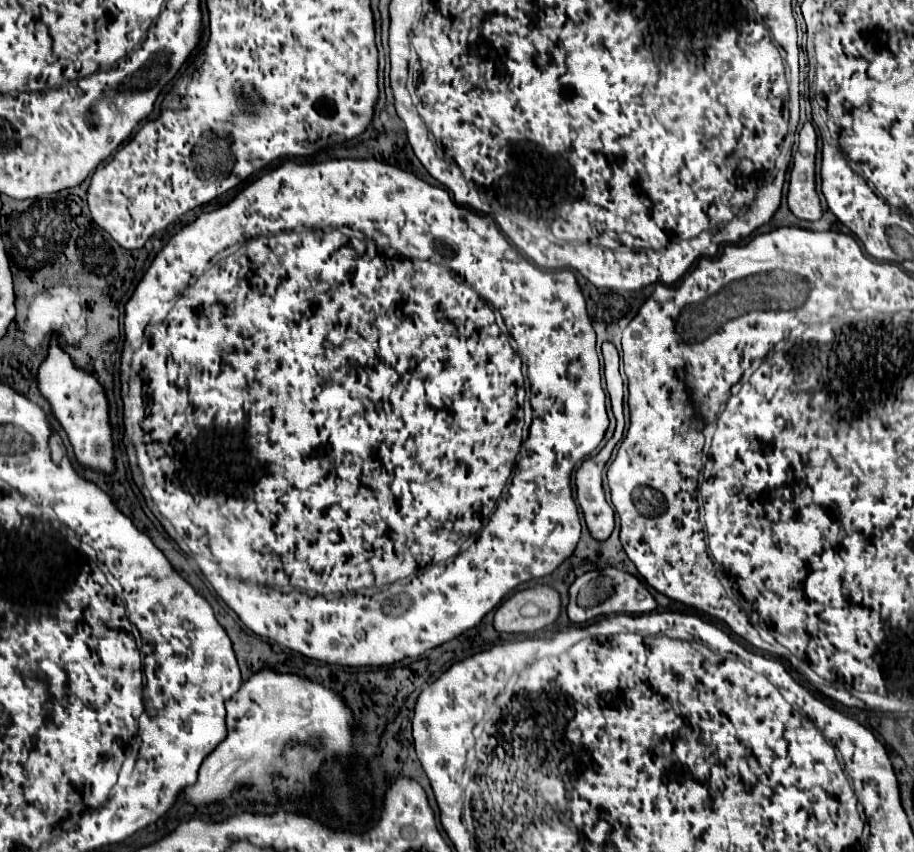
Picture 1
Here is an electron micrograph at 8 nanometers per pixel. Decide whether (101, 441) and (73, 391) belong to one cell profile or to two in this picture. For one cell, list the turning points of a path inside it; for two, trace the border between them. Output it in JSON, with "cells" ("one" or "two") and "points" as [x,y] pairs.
{"cells":"one","points":[[102,438],[81,422]]}

